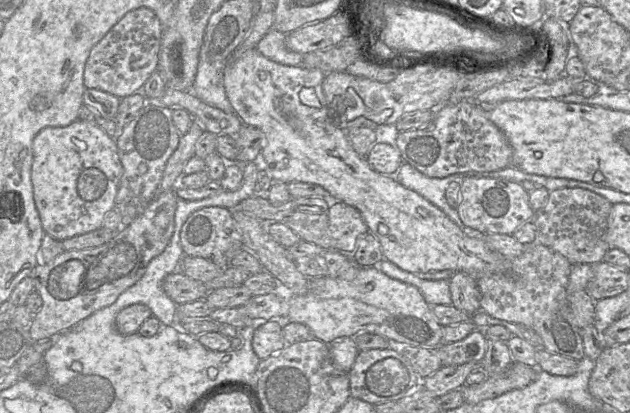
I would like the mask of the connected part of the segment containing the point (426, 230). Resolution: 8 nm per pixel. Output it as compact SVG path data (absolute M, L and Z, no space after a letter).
M257 48L250 49L233 59L223 72L223 85L234 113L247 126L264 132L266 146L261 153L267 163L266 171L273 181L284 183L304 182L323 187L333 200L356 208L367 228L379 241L384 259L398 268L414 273L453 270L474 277L486 273L510 273L511 259L491 250L481 236L469 236L442 210L398 181L373 170L366 157L360 156L351 146L345 131L336 127L328 116L322 91L325 73L302 65L286 66L263 56Z

